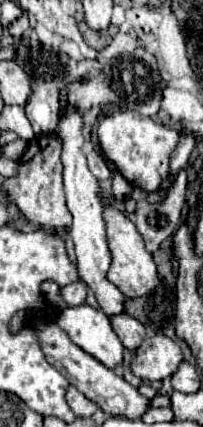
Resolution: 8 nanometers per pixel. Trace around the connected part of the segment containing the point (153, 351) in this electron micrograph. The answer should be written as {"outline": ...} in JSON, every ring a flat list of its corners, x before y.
{"outline":[[155,334,145,338,141,348,135,352,131,368,135,376,155,382,173,376,181,362,183,362,181,348,165,334]]}

